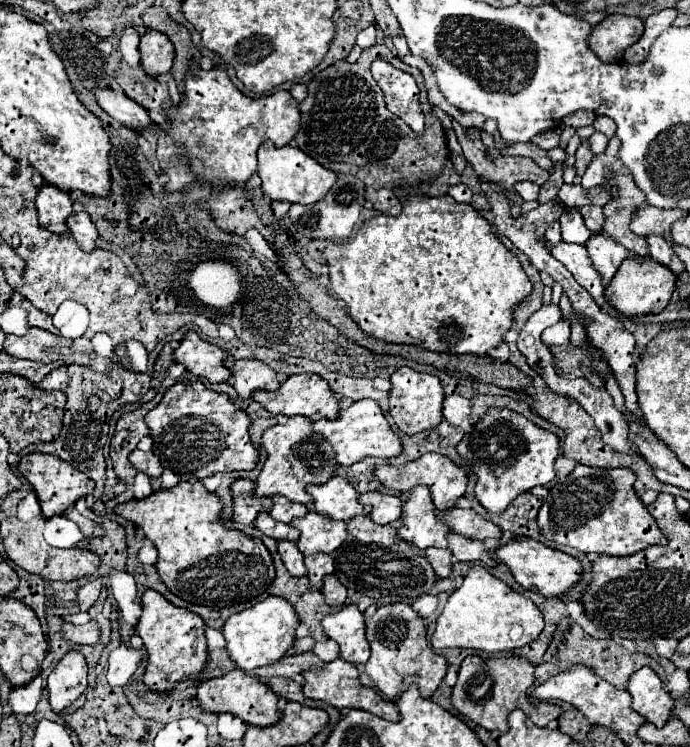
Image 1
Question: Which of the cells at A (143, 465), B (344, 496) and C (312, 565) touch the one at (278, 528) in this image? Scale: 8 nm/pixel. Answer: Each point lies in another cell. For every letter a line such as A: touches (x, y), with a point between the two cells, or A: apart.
A: apart
B: apart
C: apart

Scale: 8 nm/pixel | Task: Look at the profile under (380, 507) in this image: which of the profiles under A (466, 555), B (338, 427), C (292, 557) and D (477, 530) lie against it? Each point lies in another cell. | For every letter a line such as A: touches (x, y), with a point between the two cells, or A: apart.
A: apart
B: apart
C: apart
D: apart

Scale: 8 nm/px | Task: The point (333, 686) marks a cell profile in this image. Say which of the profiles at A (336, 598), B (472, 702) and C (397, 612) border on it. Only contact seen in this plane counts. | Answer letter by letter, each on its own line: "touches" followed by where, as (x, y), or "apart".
A: apart
B: apart
C: touches (372, 688)

